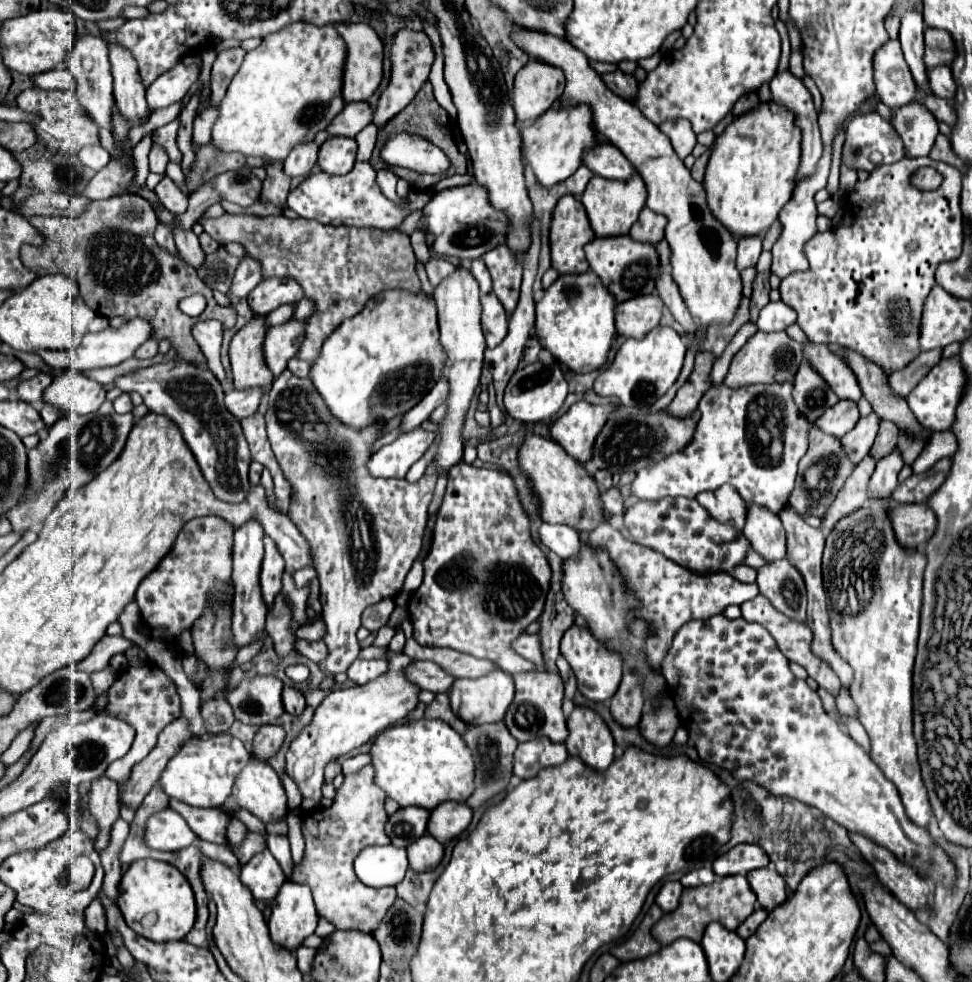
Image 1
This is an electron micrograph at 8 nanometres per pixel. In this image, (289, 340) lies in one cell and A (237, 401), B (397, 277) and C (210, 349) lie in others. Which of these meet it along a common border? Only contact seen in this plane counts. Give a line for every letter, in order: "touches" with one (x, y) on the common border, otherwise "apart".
A: apart
B: touches (298, 344)
C: apart

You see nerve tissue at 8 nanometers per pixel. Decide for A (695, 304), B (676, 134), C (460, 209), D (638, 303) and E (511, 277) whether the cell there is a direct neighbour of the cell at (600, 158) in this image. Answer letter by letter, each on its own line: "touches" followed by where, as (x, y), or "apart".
A: touches (623, 155)
B: apart
C: apart
D: apart
E: apart

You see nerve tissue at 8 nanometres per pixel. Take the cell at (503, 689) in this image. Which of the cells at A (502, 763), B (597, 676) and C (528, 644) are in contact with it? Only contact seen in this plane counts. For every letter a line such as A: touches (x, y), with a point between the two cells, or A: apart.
A: touches (485, 723)
B: apart
C: apart

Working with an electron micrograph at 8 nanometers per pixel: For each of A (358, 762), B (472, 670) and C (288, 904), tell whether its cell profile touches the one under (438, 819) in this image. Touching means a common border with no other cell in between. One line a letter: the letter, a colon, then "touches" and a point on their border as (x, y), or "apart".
A: apart
B: apart
C: apart

